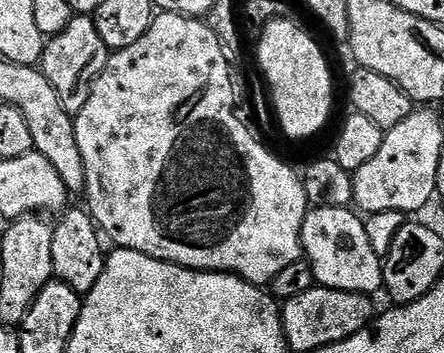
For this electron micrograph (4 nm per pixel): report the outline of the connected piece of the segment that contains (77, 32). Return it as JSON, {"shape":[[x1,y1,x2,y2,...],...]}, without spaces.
{"shape":[[73,16,70,24,62,28,54,37,47,39,44,54,40,57,38,68,54,84,54,92,58,92,58,100,62,100,62,108,75,115,82,112,86,100,90,100,90,88,94,80,106,68,110,51,108,45,98,36,95,17]]}

